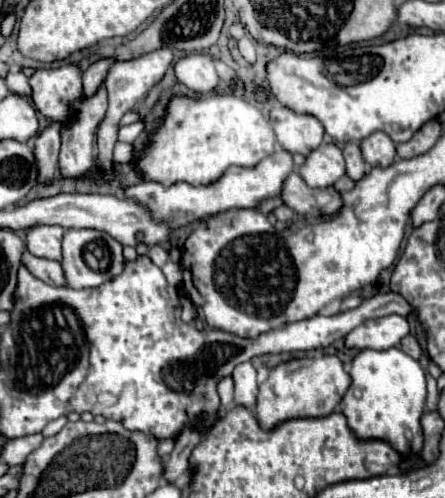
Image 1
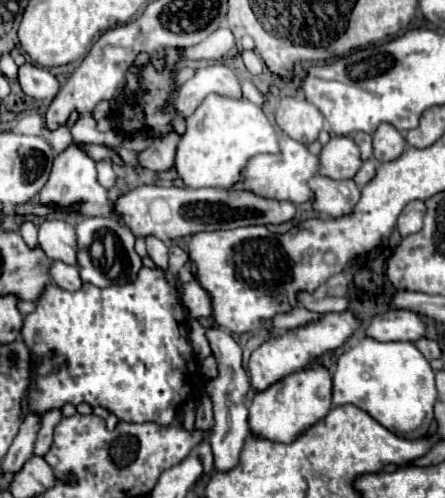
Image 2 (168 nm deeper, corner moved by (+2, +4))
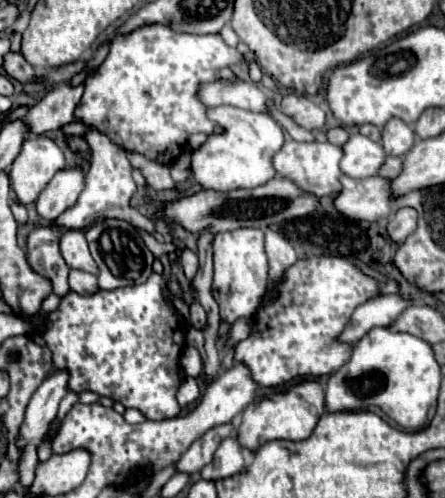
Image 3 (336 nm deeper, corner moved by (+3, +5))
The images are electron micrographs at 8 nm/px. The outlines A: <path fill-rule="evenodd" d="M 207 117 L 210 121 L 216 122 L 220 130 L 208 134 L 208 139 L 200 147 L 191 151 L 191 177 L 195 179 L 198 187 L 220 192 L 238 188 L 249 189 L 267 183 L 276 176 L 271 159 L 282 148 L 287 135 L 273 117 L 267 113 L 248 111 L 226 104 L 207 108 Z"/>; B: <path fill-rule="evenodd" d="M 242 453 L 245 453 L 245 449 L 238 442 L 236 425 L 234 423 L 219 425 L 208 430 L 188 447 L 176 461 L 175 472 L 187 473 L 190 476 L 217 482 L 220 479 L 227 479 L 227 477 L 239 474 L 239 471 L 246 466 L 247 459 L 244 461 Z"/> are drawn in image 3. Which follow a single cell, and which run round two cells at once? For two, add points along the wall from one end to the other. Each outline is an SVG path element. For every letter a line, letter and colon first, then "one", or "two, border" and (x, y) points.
A: one
B: two, border (235, 433), (227, 436), (219, 444), (213, 452), (209, 463), (198, 472), (198, 475)

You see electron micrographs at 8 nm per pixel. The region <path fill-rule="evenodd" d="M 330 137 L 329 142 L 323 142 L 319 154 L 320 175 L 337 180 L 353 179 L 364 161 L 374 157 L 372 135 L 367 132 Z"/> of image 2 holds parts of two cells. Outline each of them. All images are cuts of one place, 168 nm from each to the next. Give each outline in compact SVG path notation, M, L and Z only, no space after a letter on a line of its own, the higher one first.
M355 132L353 135L353 140L361 149L361 156L364 161L369 160L369 158L374 157L373 146L372 146L372 135L367 134L367 132Z
M331 134L329 142L323 142L320 159L320 175L337 180L353 179L364 163L361 149L352 135Z

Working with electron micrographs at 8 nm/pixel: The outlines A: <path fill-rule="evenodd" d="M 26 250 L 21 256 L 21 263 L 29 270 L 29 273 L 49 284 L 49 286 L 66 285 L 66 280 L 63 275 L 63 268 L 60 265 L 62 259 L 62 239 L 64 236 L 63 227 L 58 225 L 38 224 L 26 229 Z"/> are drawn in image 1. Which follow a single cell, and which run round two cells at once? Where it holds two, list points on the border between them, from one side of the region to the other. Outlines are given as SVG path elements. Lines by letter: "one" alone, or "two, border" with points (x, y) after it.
A: two, border (26, 250), (34, 255), (59, 261)

